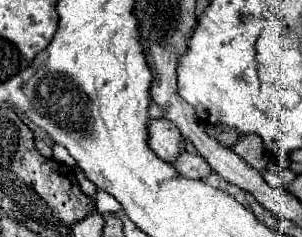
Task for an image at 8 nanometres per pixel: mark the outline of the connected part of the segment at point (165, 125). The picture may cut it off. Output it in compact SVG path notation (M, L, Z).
M166 118L148 120L148 146L156 156L160 156L166 162L174 160L180 154L178 140L180 130L170 120Z

